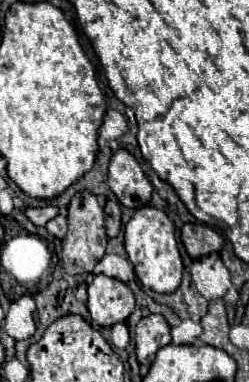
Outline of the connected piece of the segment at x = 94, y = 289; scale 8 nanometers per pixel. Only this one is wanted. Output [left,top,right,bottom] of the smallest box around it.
[87,274,135,326]

